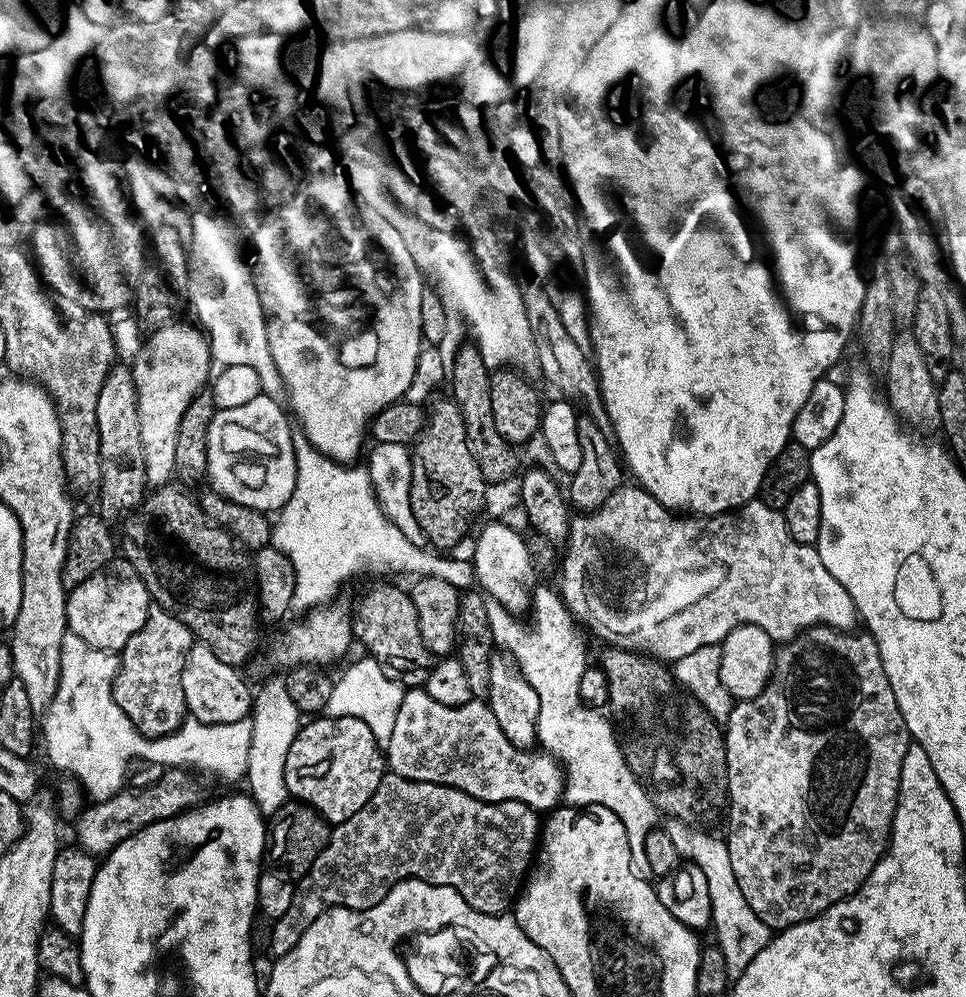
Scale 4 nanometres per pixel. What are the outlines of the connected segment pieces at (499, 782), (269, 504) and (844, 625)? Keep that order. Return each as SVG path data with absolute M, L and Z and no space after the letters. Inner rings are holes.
M420 686L409 687L402 698L402 706L398 706L394 734L390 734L386 741L386 764L402 778L454 786L486 802L513 800L537 810L552 810L561 803L564 795L564 769L560 761L543 750L525 750L510 742L510 738L502 734L502 726L498 726L492 707L483 699L473 698L462 706L442 706L442 702L434 702L434 698Z
M268 394L250 398L250 402L242 406L230 406L216 411L209 426L207 483L211 491L226 497L238 506L253 508L265 514L279 513L280 509L290 502L290 494L294 494L296 481L296 459L294 458L293 425L288 425L290 416L280 409L280 404Z
M624 482L602 502L600 508L584 510L571 517L564 546L564 557L560 560L558 595L564 601L564 606L573 621L580 626L585 624L594 635L601 636L605 640L605 645L642 652L661 662L675 662L704 644L719 645L728 637L730 630L743 624L753 624L766 630L766 634L770 634L773 642L790 641L799 632L814 628L818 624L841 630L855 629L858 624L858 613L850 594L846 594L842 582L838 582L838 578L834 578L834 574L830 574L830 570L822 566L822 558L816 553L815 547L796 542L787 529L783 511L766 506L759 498L750 500L730 512L719 512L713 516L693 516L677 514L671 508L663 508L645 488L632 482Z

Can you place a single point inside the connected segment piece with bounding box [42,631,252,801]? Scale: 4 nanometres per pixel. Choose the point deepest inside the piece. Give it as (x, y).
(86, 735)

